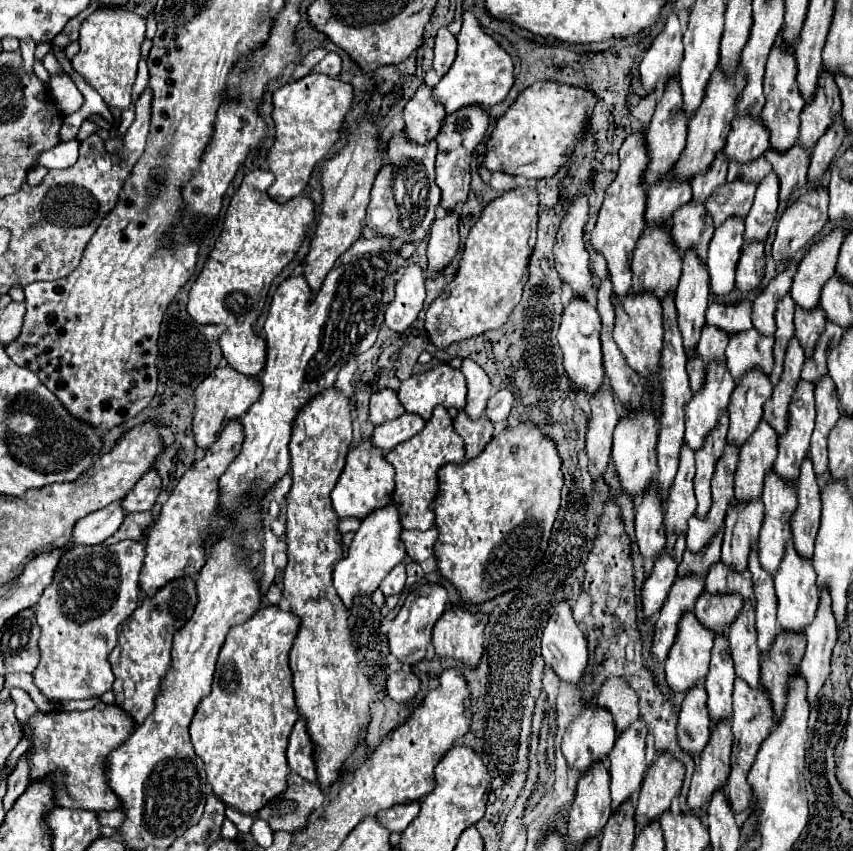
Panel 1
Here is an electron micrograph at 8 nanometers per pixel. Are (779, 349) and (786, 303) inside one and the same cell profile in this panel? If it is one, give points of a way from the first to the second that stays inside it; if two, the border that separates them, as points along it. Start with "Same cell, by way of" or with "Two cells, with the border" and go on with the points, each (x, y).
Same cell, by way of (780, 318)

